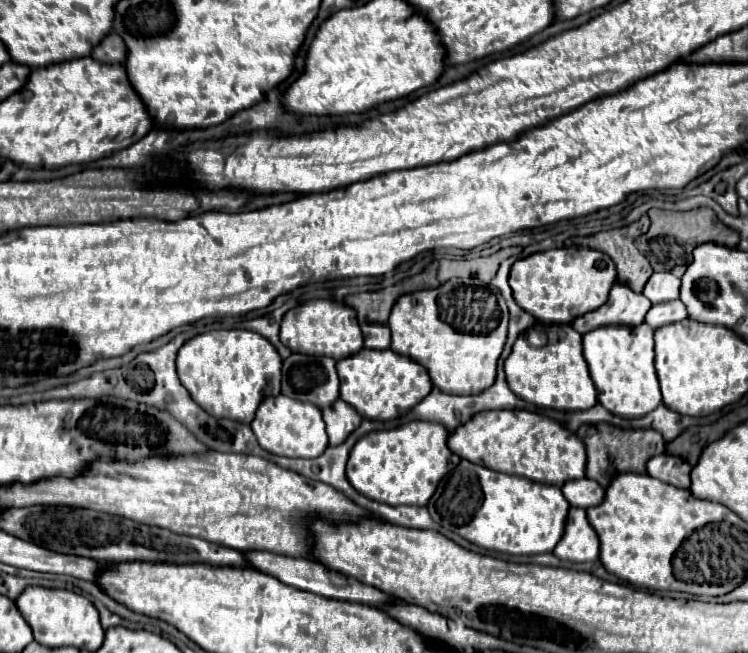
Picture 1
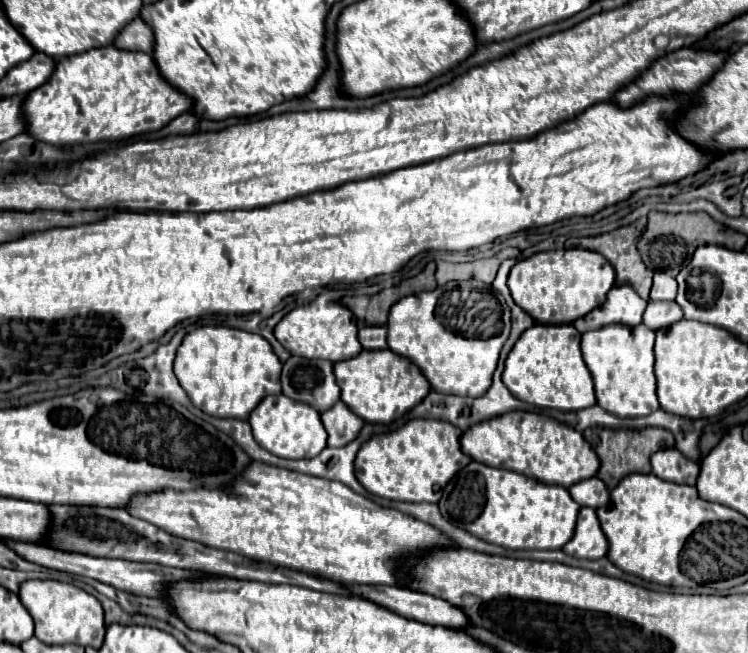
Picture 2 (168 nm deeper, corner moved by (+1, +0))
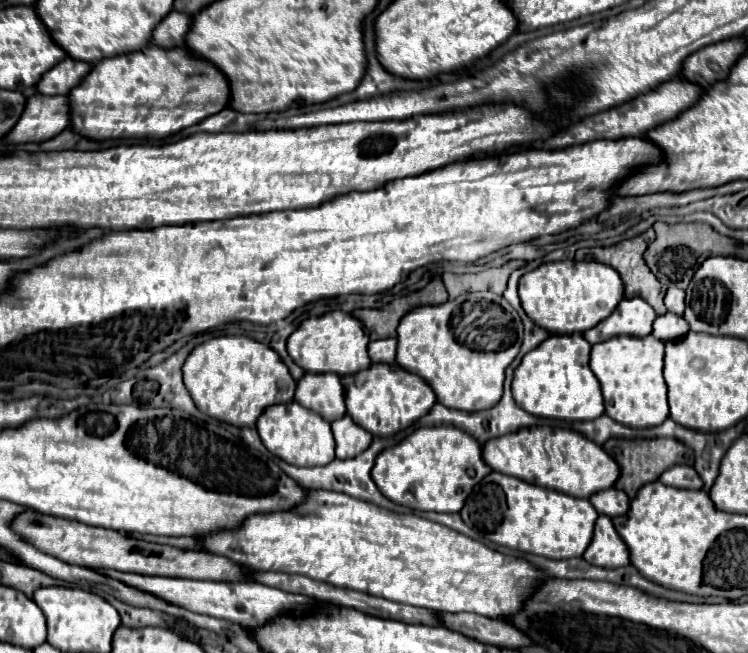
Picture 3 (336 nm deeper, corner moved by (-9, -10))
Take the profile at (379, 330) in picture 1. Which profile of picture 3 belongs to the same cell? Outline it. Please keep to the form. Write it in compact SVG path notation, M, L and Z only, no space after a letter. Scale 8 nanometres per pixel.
M382 338L368 344L368 354L372 362L392 364L396 358L396 338Z

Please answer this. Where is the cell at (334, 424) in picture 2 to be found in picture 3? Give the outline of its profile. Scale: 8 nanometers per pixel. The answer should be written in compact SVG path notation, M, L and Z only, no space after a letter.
M350 416L334 420L332 432L336 440L336 458L340 460L358 456L372 442L372 434L364 432L364 428L360 428Z

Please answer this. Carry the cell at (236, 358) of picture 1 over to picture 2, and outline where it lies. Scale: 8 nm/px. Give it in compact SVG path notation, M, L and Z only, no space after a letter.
M202 326L188 332L174 360L174 374L190 402L216 418L246 420L264 396L280 394L280 372L282 362L262 336L226 326Z

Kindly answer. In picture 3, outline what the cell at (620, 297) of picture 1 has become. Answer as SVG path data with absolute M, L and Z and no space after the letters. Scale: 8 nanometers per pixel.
M634 298L634 300L622 300L616 310L602 320L598 326L594 326L592 330L584 332L584 338L590 344L608 340L612 336L648 336L652 332L652 324L654 324L656 312L648 306L648 302Z

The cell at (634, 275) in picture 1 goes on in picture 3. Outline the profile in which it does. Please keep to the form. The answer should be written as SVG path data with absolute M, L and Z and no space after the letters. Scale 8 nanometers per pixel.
M648 230L636 238L630 238L630 240L622 240L614 246L606 246L606 248L584 248L583 250L577 250L575 254L576 261L583 260L596 260L596 262L602 262L602 264L608 264L612 266L620 276L622 276L622 281L624 283L624 298L631 299L634 296L640 296L642 300L646 300L658 314L664 314L667 312L667 308L662 302L662 298L665 297L666 290L669 284L666 282L658 282L656 276L650 272L650 268L646 266L642 254L644 250L648 248L648 244L654 240L654 230Z

